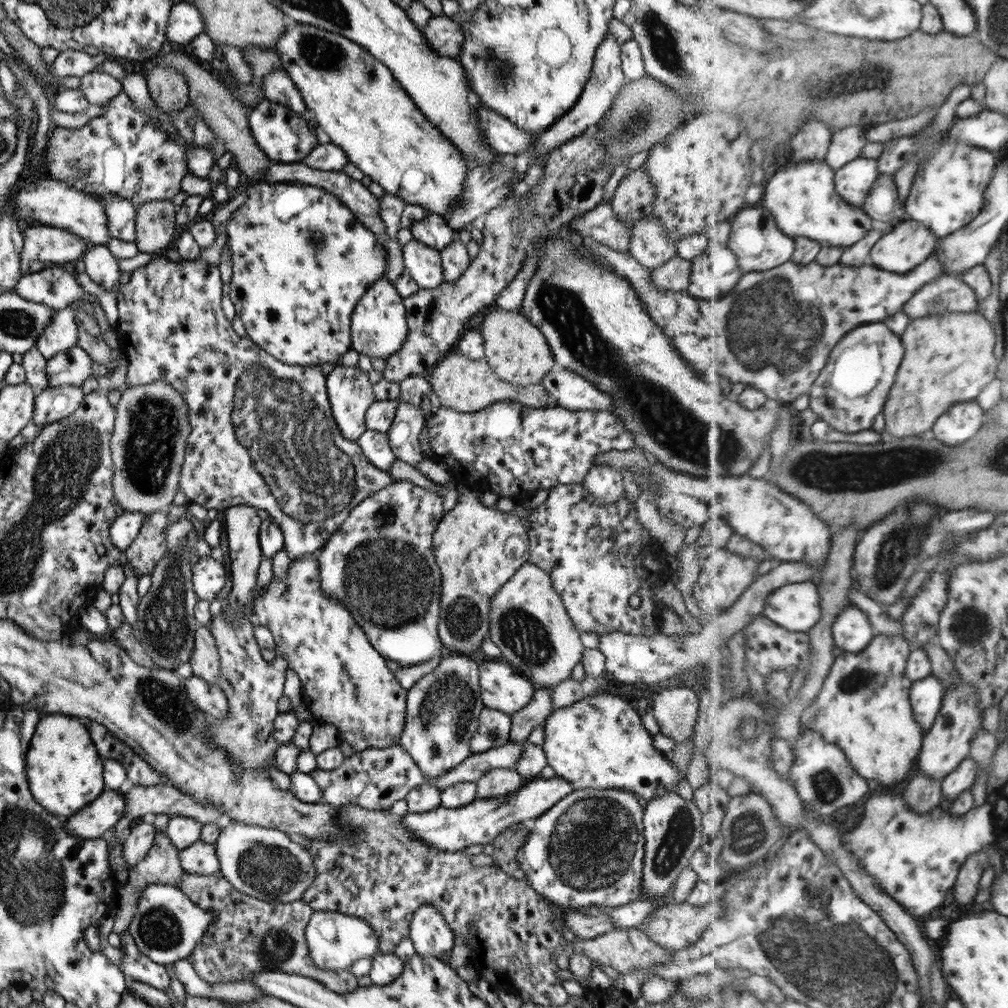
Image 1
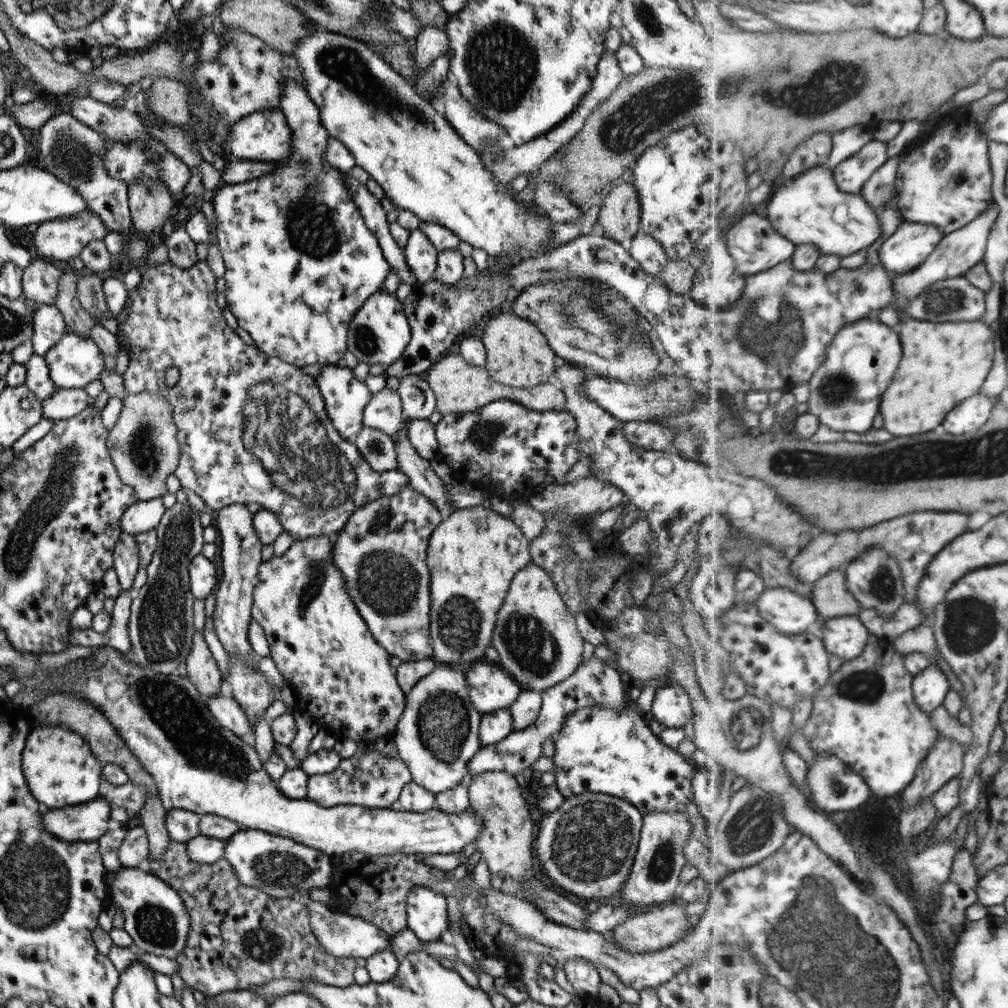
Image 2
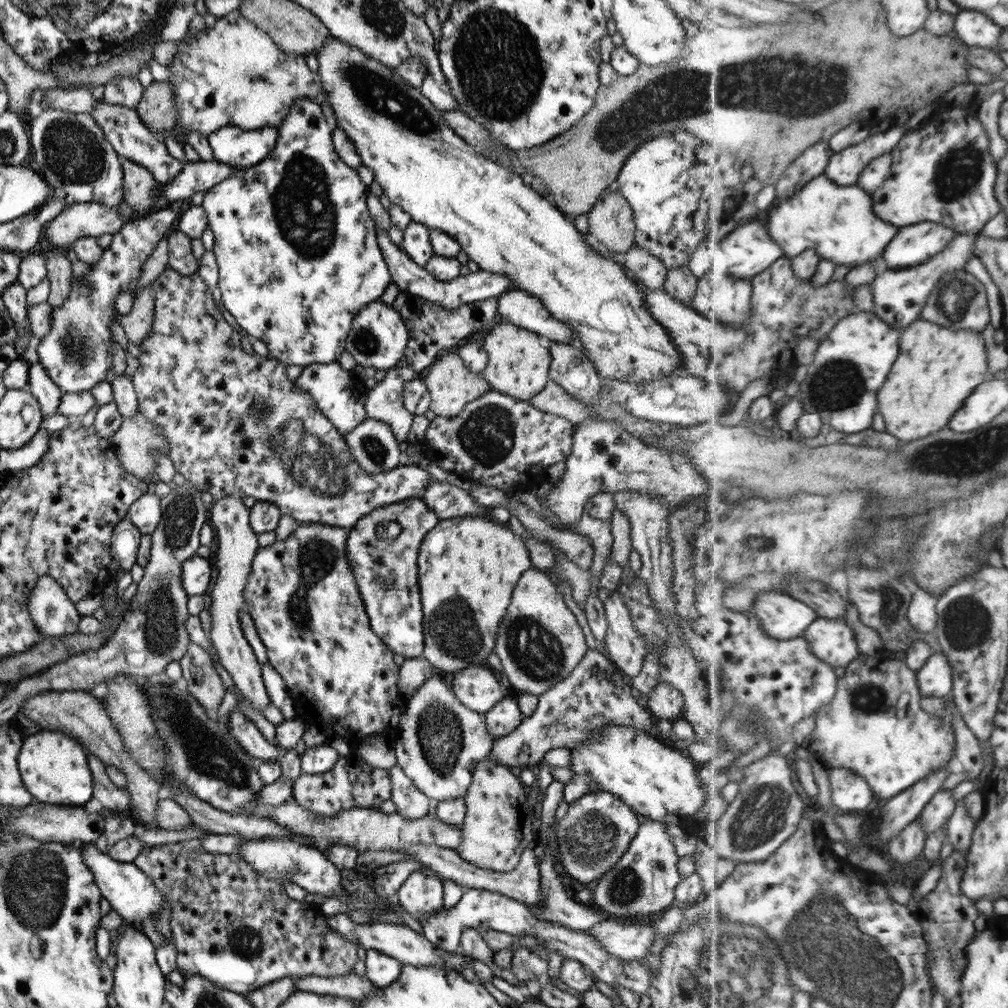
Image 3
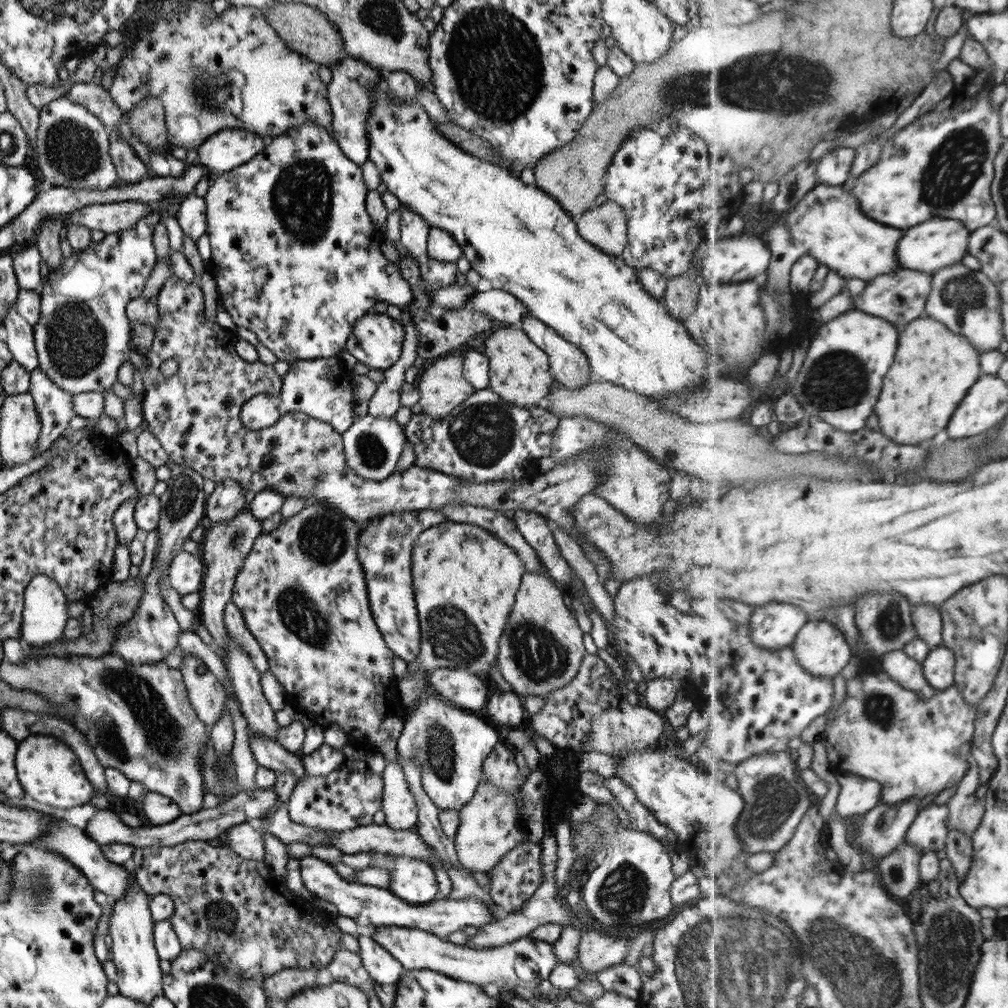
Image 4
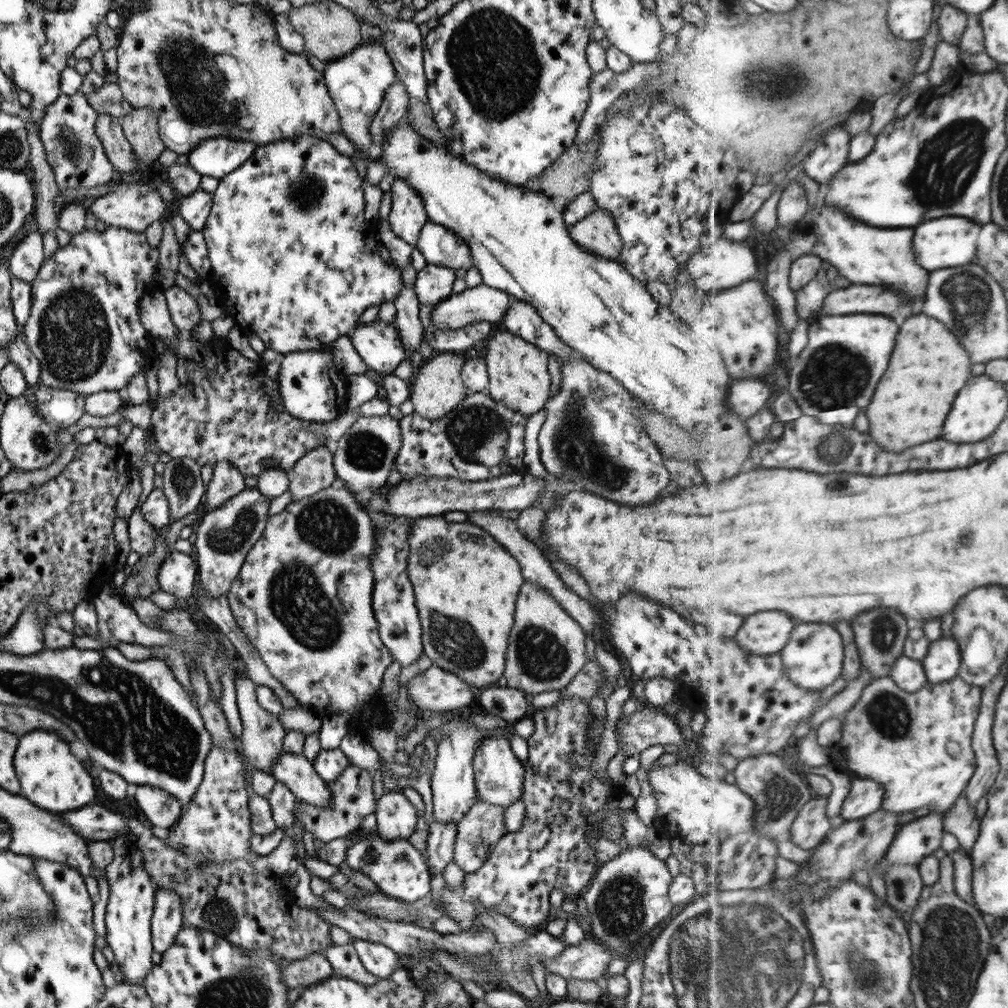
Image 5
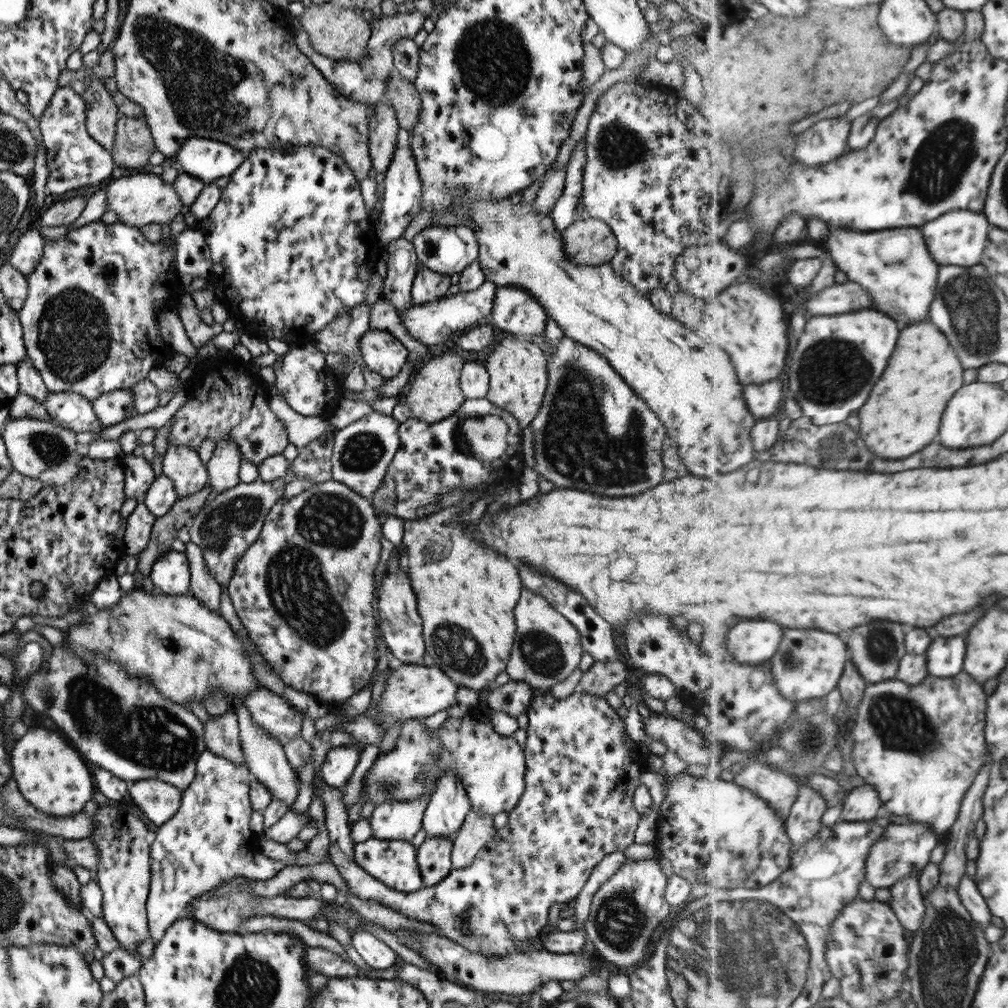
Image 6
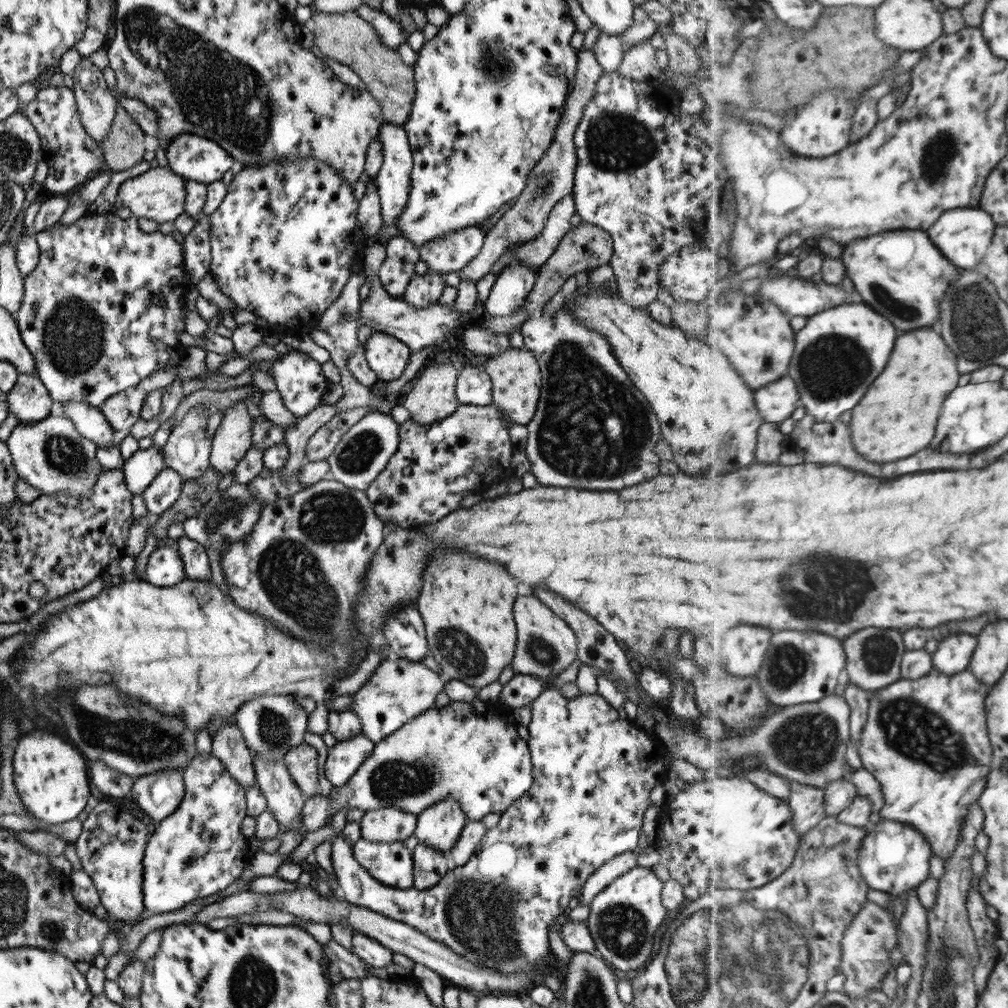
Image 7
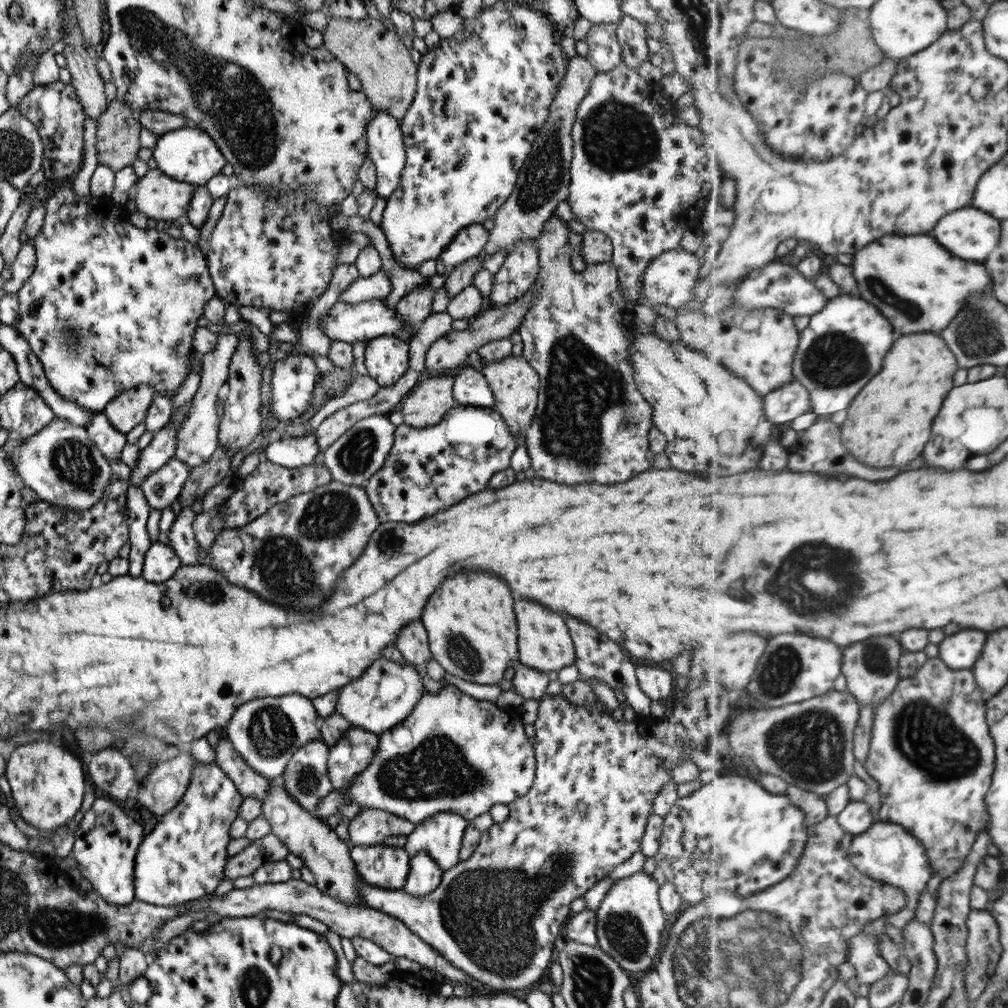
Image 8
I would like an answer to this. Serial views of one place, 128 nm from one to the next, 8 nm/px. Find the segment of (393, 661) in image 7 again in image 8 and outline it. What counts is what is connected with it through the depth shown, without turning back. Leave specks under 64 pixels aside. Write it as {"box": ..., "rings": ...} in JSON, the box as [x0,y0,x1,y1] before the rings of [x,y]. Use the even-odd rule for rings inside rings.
{"box":[336,657,426,735],"rings":[[[381,657],[375,660],[358,678],[338,690],[336,711],[353,727],[360,727],[381,735],[385,730],[398,726],[412,714],[414,706],[426,692],[420,678],[420,668],[401,665]]]}

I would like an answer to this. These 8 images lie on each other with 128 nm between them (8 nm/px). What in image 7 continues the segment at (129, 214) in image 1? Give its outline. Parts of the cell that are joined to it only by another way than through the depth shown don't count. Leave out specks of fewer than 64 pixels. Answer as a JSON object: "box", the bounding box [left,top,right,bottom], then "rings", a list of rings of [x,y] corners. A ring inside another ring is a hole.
{"box":[23,84,106,193],"rings":[[[64,84],[42,86],[34,100],[30,100],[23,110],[30,123],[36,128],[40,138],[43,158],[48,163],[48,176],[43,188],[53,193],[78,190],[91,178],[106,170],[103,150],[82,126],[73,89]]]}

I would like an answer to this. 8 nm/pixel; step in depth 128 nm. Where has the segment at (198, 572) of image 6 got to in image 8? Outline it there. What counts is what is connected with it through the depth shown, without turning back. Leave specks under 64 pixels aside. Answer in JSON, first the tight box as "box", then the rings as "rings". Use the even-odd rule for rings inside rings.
{"box":[168,507,204,565],"rings":[[[182,507],[174,520],[168,535],[169,545],[174,549],[176,556],[182,565],[204,564],[204,560],[198,556],[198,542],[194,538],[194,522],[197,508]]]}

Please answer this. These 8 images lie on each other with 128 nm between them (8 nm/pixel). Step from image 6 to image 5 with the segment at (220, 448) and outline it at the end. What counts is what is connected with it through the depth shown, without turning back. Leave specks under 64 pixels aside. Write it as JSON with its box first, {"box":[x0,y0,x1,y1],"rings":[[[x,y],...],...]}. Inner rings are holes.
{"box":[204,461,245,510],"rings":[[[216,461],[212,478],[204,494],[205,509],[214,510],[244,490],[244,479],[245,476],[230,461]]]}

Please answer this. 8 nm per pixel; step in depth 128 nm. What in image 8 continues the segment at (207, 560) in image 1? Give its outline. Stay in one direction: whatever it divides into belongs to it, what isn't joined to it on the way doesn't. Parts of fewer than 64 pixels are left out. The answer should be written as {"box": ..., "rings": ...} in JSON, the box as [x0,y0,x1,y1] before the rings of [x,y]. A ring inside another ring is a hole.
{"box":[141,543,181,582],"rings":[[[151,543],[144,557],[141,578],[147,582],[168,582],[181,566],[181,560],[169,544]]]}

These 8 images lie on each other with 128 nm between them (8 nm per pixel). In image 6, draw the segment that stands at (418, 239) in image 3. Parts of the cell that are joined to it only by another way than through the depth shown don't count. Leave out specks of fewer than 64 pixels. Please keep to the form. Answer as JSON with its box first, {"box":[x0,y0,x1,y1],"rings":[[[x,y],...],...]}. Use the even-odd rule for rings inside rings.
{"box":[378,129,423,247],"rings":[[[403,129],[399,130],[394,158],[392,158],[388,170],[386,170],[386,176],[384,176],[384,196],[382,196],[382,209],[378,222],[378,236],[385,247],[391,241],[403,237],[410,221],[423,210],[423,186],[419,179],[415,157],[411,151],[411,138],[411,132]]]}

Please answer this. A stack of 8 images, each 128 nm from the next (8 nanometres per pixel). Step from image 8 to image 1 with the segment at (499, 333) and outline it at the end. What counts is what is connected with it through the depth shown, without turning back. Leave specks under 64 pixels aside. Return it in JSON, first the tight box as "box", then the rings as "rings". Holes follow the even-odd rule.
{"box":[609,165,656,230],"rings":[[[643,165],[619,182],[609,200],[614,214],[632,230],[634,224],[652,214],[656,193]]]}

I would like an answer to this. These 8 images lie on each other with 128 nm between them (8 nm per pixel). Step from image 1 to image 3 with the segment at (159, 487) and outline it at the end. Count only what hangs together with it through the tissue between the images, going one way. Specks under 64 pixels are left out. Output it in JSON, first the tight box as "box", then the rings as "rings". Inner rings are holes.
{"box":[110,410,170,483],"rings":[[[139,410],[132,418],[124,418],[120,428],[110,438],[124,470],[143,483],[150,475],[157,480],[154,450],[169,454],[170,450],[159,426],[150,422]]]}

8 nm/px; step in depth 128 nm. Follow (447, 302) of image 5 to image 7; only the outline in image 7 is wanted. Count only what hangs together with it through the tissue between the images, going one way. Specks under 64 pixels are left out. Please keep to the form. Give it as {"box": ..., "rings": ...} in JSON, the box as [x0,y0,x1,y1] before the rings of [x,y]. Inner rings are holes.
{"box":[359,241,497,354],"rings":[[[372,241],[368,246],[364,247],[361,260],[366,274],[365,280],[370,283],[370,293],[361,302],[359,324],[369,324],[373,332],[390,334],[390,336],[402,341],[411,350],[411,354],[413,354],[424,347],[428,348],[432,345],[440,345],[443,341],[448,340],[448,338],[450,339],[450,336],[446,337],[450,330],[460,332],[465,328],[464,324],[467,322],[464,320],[465,316],[471,315],[478,320],[483,314],[484,304],[495,283],[497,273],[488,273],[475,282],[478,293],[478,301],[475,309],[459,311],[453,309],[453,307],[444,307],[439,302],[426,308],[416,308],[402,298],[395,299],[393,296],[390,296],[382,286],[379,279],[379,269],[381,268],[381,264],[385,262],[386,255],[385,246],[381,242]]]}

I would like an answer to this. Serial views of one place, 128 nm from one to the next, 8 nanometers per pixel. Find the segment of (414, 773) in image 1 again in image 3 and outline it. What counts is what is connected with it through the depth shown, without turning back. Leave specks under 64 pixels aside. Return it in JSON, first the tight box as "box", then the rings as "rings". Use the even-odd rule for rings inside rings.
{"box":[293,649,657,816],"rings":[[[588,649],[577,667],[562,682],[539,696],[532,716],[523,718],[522,723],[510,734],[494,741],[487,759],[517,772],[528,764],[542,763],[542,758],[549,750],[575,748],[591,738],[591,734],[599,734],[606,725],[634,727],[638,732],[652,735],[657,719],[640,698],[632,696],[634,692],[624,682],[624,673],[606,654]],[[349,753],[340,755],[332,770],[324,774],[304,774],[293,782],[293,800],[315,816],[334,816],[351,808],[379,810],[383,802],[390,800],[391,784],[389,771],[368,765],[360,755]]]}

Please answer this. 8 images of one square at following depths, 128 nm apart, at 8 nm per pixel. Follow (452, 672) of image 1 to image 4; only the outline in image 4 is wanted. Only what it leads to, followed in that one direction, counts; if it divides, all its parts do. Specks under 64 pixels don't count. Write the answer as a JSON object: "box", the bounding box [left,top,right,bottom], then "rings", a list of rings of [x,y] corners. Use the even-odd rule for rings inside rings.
{"box":[397,690,503,810],"rings":[[[428,690],[428,693],[418,703],[413,704],[408,721],[404,722],[401,735],[398,737],[397,750],[403,759],[423,768],[423,789],[438,808],[460,810],[470,802],[476,792],[482,777],[481,768],[484,759],[503,737],[503,733],[489,723],[482,714],[453,707],[437,692]]]}

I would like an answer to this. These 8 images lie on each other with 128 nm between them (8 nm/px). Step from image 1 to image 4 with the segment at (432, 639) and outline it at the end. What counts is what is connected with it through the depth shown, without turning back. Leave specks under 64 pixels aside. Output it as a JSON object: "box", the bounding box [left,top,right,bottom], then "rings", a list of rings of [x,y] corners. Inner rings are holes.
{"box":[358,510,447,663],"rings":[[[403,510],[370,519],[359,533],[358,560],[364,571],[372,617],[388,649],[407,663],[418,659],[422,639],[411,572],[413,546],[421,532],[447,519],[442,511]]]}

